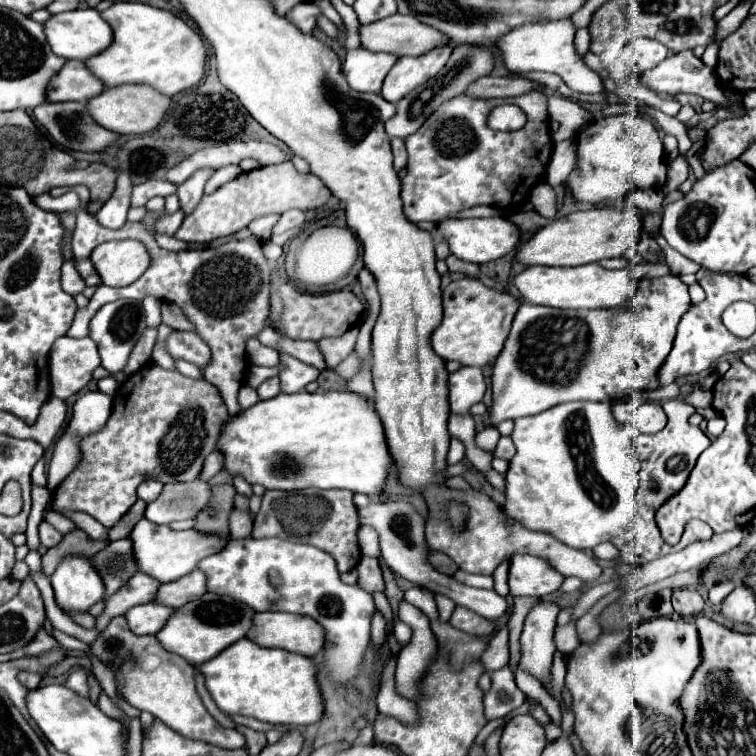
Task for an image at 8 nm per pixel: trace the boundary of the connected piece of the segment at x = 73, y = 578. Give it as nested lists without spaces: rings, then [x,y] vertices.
[[[67,557],[51,575],[55,601],[65,615],[87,613],[91,605],[103,599],[105,587],[89,557]]]

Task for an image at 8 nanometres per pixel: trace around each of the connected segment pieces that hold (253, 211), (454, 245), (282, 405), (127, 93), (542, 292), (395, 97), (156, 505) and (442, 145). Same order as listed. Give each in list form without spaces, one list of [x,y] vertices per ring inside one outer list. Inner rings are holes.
[[[291,161],[279,165],[267,165],[253,171],[243,171],[233,181],[225,183],[211,195],[203,195],[195,213],[185,217],[181,227],[177,229],[175,237],[187,243],[209,243],[219,237],[233,235],[245,229],[253,219],[269,215],[269,213],[283,213],[287,209],[319,209],[331,201],[329,189],[319,181],[319,177],[307,173],[299,173]]]
[[[487,217],[487,219],[451,219],[439,225],[437,229],[439,239],[445,239],[451,247],[451,253],[457,255],[463,261],[469,263],[489,263],[495,259],[501,259],[503,255],[507,255],[509,251],[515,249],[515,245],[521,239],[521,231],[519,227],[515,227],[515,223],[511,223],[505,217]]]
[[[299,391],[293,395],[279,393],[273,399],[259,401],[251,409],[239,413],[239,417],[231,417],[227,421],[217,449],[223,451],[225,469],[231,475],[243,473],[243,477],[251,485],[259,483],[265,489],[281,489],[281,491],[317,487],[317,489],[349,489],[353,493],[375,495],[383,493],[389,467],[393,465],[385,441],[385,431],[373,401],[353,391],[325,391],[325,393]]]
[[[119,85],[105,89],[101,95],[89,99],[87,107],[91,109],[91,117],[99,121],[105,129],[111,129],[121,135],[139,135],[139,133],[149,133],[153,131],[163,117],[167,115],[171,105],[171,97],[159,93],[151,85]]]
[[[587,263],[579,267],[545,267],[533,265],[523,269],[515,279],[515,287],[521,297],[535,305],[547,305],[557,309],[611,309],[625,305],[635,291],[629,269],[603,269],[597,263]]]
[[[443,45],[443,49],[433,49],[431,53],[425,53],[423,57],[401,57],[393,65],[391,73],[385,77],[381,95],[389,103],[397,103],[415,87],[435,77],[447,63],[449,55],[451,55],[451,49]]]
[[[205,481],[171,483],[165,485],[161,495],[147,505],[145,517],[153,523],[171,523],[179,519],[195,519],[211,499],[211,485]]]
[[[533,91],[527,95],[511,97],[511,99],[477,99],[471,95],[459,95],[445,101],[413,135],[405,139],[409,163],[407,175],[401,179],[401,201],[403,213],[411,223],[419,221],[441,221],[443,217],[457,213],[461,209],[469,209],[475,205],[489,207],[517,207],[523,203],[527,193],[545,177],[547,163],[551,159],[553,143],[549,135],[549,113],[547,113],[547,95],[543,91]],[[501,103],[513,103],[521,107],[527,115],[527,123],[523,129],[513,133],[493,131],[487,125],[489,113]]]

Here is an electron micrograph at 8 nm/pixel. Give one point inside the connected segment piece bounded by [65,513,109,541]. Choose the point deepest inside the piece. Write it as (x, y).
(96, 531)

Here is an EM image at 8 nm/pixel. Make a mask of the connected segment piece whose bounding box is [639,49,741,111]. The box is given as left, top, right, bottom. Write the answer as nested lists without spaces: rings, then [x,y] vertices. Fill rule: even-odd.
[[[679,51],[679,53],[673,53],[669,57],[665,57],[655,69],[649,69],[645,71],[641,77],[639,77],[639,83],[645,85],[647,89],[659,93],[659,95],[665,95],[665,93],[687,93],[687,95],[701,95],[703,99],[711,99],[715,101],[717,105],[725,105],[729,107],[731,111],[741,111],[741,103],[731,103],[725,99],[721,87],[719,87],[719,79],[717,79],[717,73],[715,69],[707,67],[701,59],[697,59],[693,55],[693,51]]]

